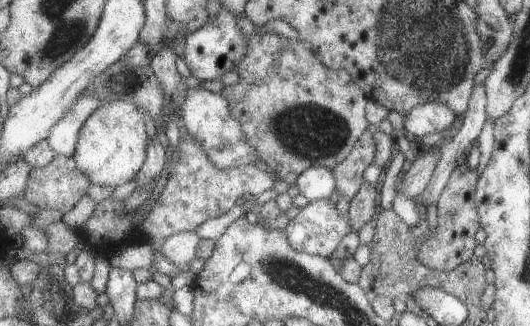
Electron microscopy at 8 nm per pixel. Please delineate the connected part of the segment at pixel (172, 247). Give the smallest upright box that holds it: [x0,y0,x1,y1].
[161,231,201,266]

